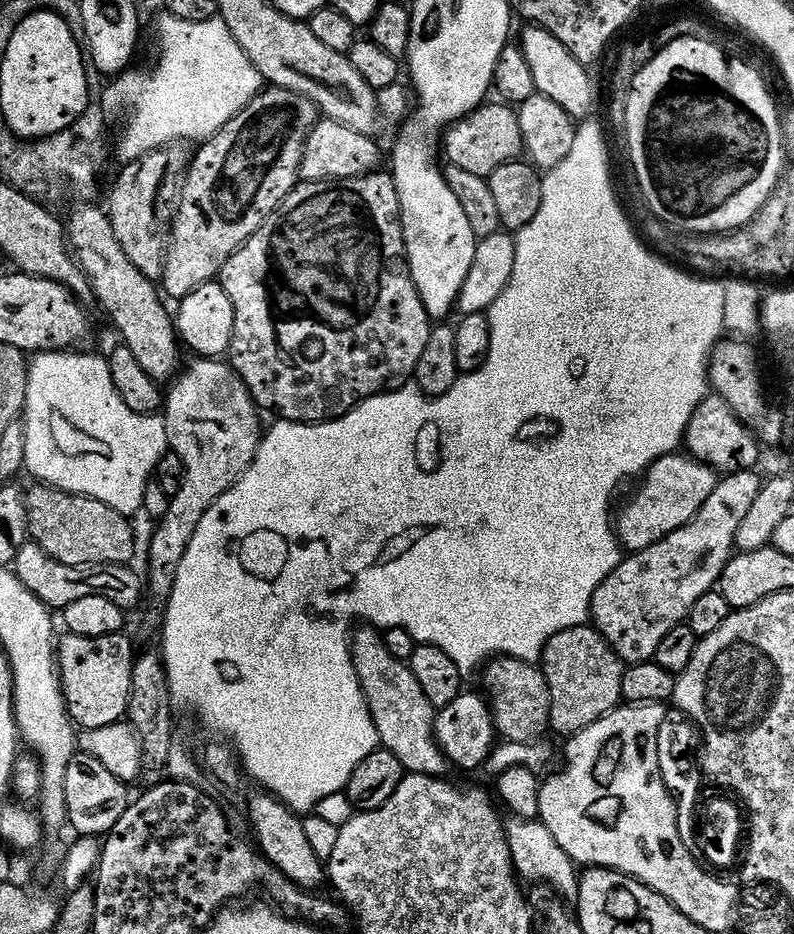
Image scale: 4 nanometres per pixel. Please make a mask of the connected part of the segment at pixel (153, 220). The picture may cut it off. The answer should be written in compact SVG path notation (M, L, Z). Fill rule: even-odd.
M155 148L153 152L142 154L127 161L124 169L116 176L112 189L108 192L108 221L114 226L114 238L125 252L126 258L142 270L142 274L153 282L159 281L164 273L164 253L170 244L166 232L160 229L160 216L156 213L156 199L160 196L160 187L168 176L168 156L164 148Z

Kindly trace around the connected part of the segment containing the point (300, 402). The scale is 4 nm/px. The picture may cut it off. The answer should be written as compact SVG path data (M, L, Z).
M377 170L367 172L364 176L351 176L345 180L300 180L282 198L280 205L226 258L226 262L218 273L218 283L230 298L230 306L234 310L234 326L232 337L226 353L227 363L242 378L248 387L257 409L265 413L276 412L277 417L285 420L302 420L319 422L335 420L344 416L361 400L393 388L403 388L418 366L418 357L426 346L426 338L430 338L430 330L434 326L426 306L414 286L412 276L408 272L408 257L404 254L404 235L400 229L400 207L398 194L392 181L391 171Z

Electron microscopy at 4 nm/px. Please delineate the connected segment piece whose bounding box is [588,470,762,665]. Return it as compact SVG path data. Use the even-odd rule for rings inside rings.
M759 471L730 472L721 475L716 481L714 490L706 502L678 530L666 534L658 542L646 546L637 552L628 552L602 582L594 590L590 598L590 610L588 611L590 623L606 638L606 642L623 660L625 665L640 664L644 660L652 659L654 650L658 650L658 642L666 630L685 623L688 619L690 606L700 595L713 591L717 587L722 570L726 562L734 555L734 545L738 534L738 522L746 515L754 503L754 494L758 494L762 483Z

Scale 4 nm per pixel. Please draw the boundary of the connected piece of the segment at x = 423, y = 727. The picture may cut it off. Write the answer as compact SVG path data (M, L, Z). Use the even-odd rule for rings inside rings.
M356 626L350 632L352 665L374 722L379 747L390 750L390 754L402 762L405 773L443 777L450 765L432 733L436 709L432 707L430 698L422 694L422 686L418 686L418 678L414 678L407 663L394 658L394 654L386 650L381 629L376 626L360 627L364 628Z

